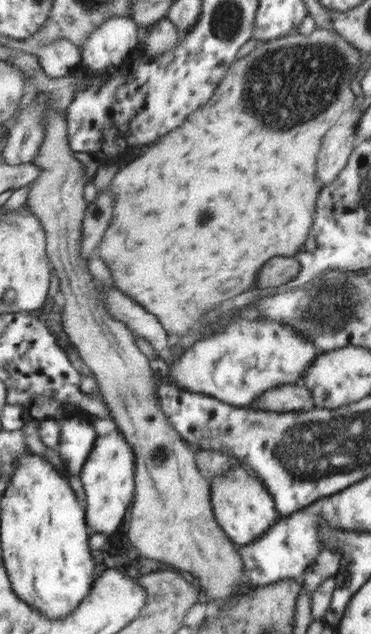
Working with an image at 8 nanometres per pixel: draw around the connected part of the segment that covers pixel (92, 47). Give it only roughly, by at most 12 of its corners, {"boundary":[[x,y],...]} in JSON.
{"boundary":[[127,16],[91,32],[82,67],[115,74],[139,44]]}

